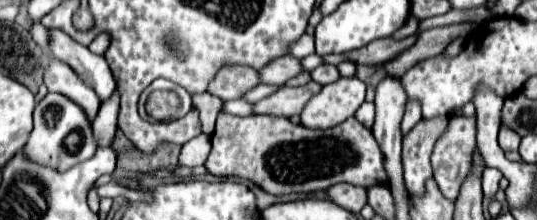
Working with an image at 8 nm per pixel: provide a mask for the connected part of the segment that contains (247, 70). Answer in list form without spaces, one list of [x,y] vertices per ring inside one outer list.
[[[223,65],[209,83],[207,91],[223,101],[229,101],[229,99],[241,99],[243,93],[247,93],[255,85],[259,83],[257,83],[257,71],[253,67]]]

